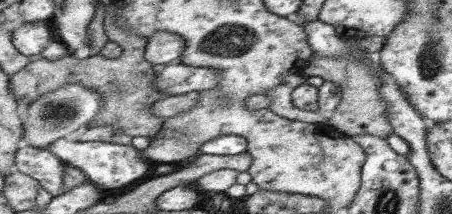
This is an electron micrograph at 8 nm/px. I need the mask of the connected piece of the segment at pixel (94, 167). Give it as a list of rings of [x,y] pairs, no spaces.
[[[63,137],[58,138],[48,146],[48,150],[63,163],[70,163],[71,166],[78,167],[86,174],[87,181],[100,186],[100,189],[115,192],[115,188],[125,188],[123,184],[137,184],[141,176],[149,174],[149,164],[139,156],[135,148],[130,144],[113,142],[79,142],[67,141]]]

